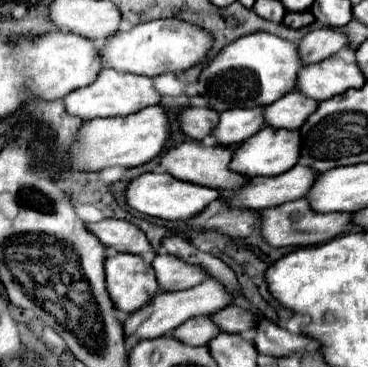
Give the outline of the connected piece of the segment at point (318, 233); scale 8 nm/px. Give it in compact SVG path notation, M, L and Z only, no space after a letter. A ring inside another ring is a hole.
M296 199L272 209L260 211L260 235L272 247L298 247L320 245L334 239L350 223L348 213L314 213L306 199Z

